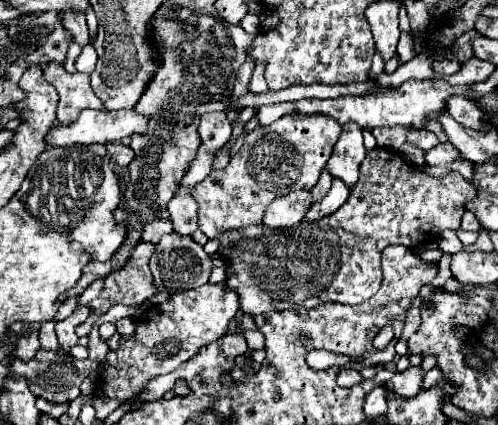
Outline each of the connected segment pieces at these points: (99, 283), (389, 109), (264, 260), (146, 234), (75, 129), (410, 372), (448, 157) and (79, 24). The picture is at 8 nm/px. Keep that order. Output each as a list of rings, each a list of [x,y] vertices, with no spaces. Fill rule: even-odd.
[[[104,279],[94,281],[79,297],[78,305],[88,305],[93,299],[99,296],[102,291]]]
[[[408,80],[400,88],[384,88],[380,86],[378,92],[370,96],[342,96],[342,98],[332,98],[332,100],[314,100],[314,98],[304,98],[298,102],[282,102],[282,104],[270,104],[262,106],[256,116],[262,126],[268,126],[282,118],[284,114],[300,112],[300,114],[328,114],[330,118],[336,118],[340,124],[346,122],[356,122],[364,130],[372,130],[376,126],[404,126],[404,128],[424,128],[424,122],[428,120],[430,112],[446,112],[446,98],[452,94],[464,94],[472,96],[470,86],[450,86],[446,82],[434,82],[434,80]]]
[[[368,150],[362,166],[358,186],[350,192],[344,206],[318,222],[300,222],[290,228],[268,228],[268,226],[244,226],[242,230],[226,230],[218,236],[222,260],[226,262],[226,288],[240,296],[240,308],[250,314],[264,314],[282,308],[314,308],[324,302],[360,304],[372,298],[382,282],[380,254],[388,244],[402,244],[406,248],[420,246],[422,242],[440,236],[442,230],[454,230],[464,246],[476,242],[476,234],[460,228],[464,204],[474,200],[476,188],[462,178],[458,172],[434,178],[420,168],[406,162],[400,152],[394,150]]]
[[[168,220],[166,222],[152,222],[142,232],[142,242],[156,244],[162,238],[162,234],[168,234],[168,232],[172,232],[172,222],[168,222]]]
[[[82,110],[78,120],[68,126],[56,124],[46,134],[46,146],[70,146],[70,144],[110,144],[132,134],[146,134],[148,116],[136,114],[134,110]]]
[[[410,366],[408,370],[396,374],[392,380],[388,380],[384,386],[388,390],[394,390],[394,394],[398,394],[400,398],[412,398],[414,394],[418,394],[422,378],[424,378],[424,372],[420,370],[420,366]]]
[[[438,144],[438,146],[434,146],[434,148],[430,148],[430,150],[426,150],[424,152],[424,162],[428,164],[428,166],[436,166],[436,164],[450,164],[450,162],[454,162],[454,160],[458,160],[460,158],[460,154],[458,154],[458,150],[452,146],[452,144]]]
[[[66,10],[64,12],[64,24],[72,32],[74,42],[78,42],[80,46],[86,46],[90,42],[86,18],[84,18],[84,14],[80,10]]]

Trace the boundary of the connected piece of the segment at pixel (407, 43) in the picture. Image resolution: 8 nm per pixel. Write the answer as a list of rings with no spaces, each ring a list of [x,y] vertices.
[[[402,34],[398,42],[398,60],[400,64],[406,64],[410,58],[414,58],[414,48],[412,48],[412,38],[408,34]]]

